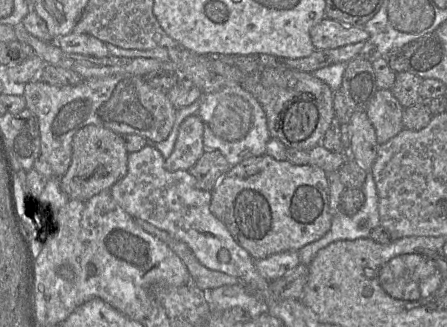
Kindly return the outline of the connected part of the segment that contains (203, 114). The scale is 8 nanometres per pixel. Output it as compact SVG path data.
M241 85L228 86L217 92L203 95L193 104L177 110L173 128L166 140L153 142L147 140L147 145L158 149L167 159L174 149L181 123L189 116L197 114L204 126L204 149L219 150L234 167L251 157L266 154L266 145L271 135L267 126L266 114L256 98Z

